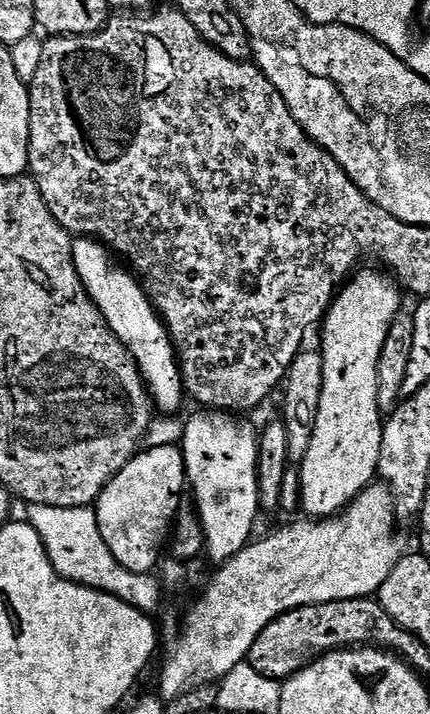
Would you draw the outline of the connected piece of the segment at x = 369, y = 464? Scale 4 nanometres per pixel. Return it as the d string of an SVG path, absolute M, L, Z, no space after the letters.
M368 268L365 272L359 272L357 271L337 291L334 299L329 303L328 314L322 321L324 341L318 345L322 358L322 396L321 401L318 402L318 418L314 426L310 450L299 465L300 473L298 473L302 508L303 511L308 511L309 513L305 513L312 518L334 517L341 510L348 508L356 496L373 483L380 466L384 426L378 406L378 364L382 346L386 342L386 334L390 330L392 321L402 312L401 285L399 283L396 285L387 276L389 275L387 271L375 272L374 269Z

